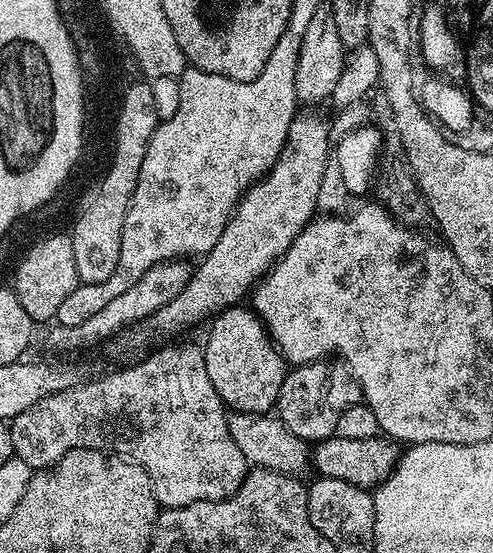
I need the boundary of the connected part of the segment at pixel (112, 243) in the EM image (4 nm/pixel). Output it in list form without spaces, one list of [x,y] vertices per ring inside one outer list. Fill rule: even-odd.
[[[149,82],[134,83],[125,88],[122,95],[126,107],[123,107],[122,124],[119,128],[118,159],[109,179],[105,179],[86,200],[86,211],[78,222],[78,235],[75,235],[76,273],[79,283],[99,283],[108,281],[116,273],[120,261],[120,241],[124,233],[124,217],[130,208],[132,193],[136,193],[136,181],[140,177],[140,165],[144,165],[144,153],[148,153],[148,141],[158,127],[158,99]]]

